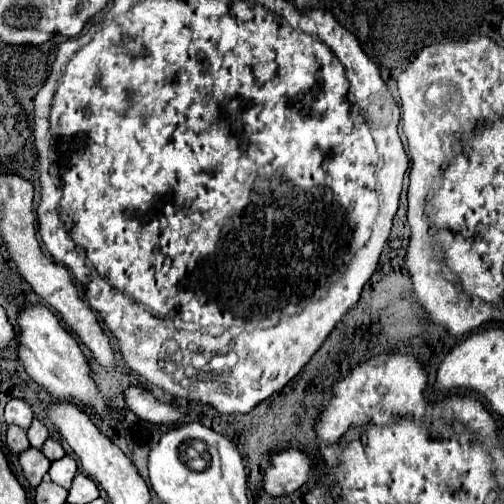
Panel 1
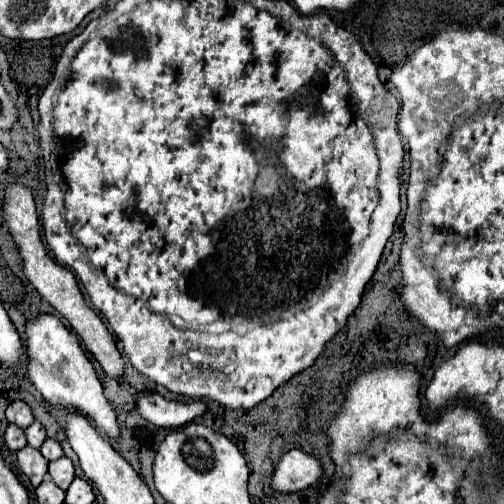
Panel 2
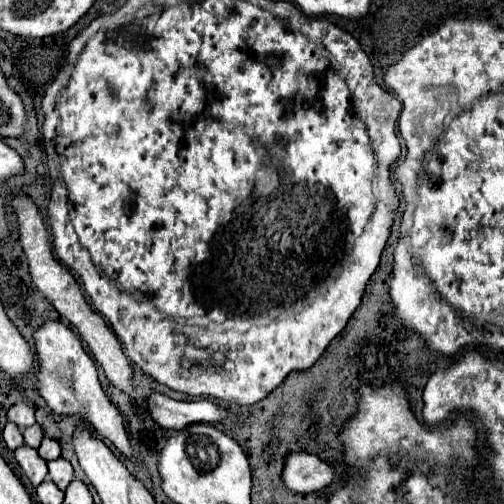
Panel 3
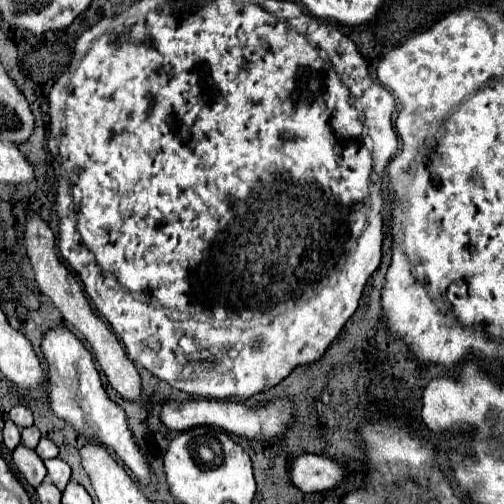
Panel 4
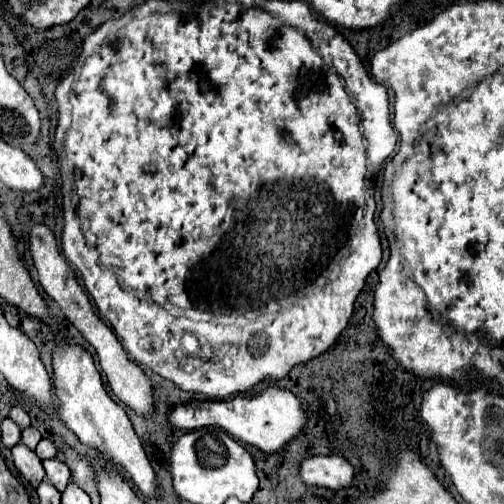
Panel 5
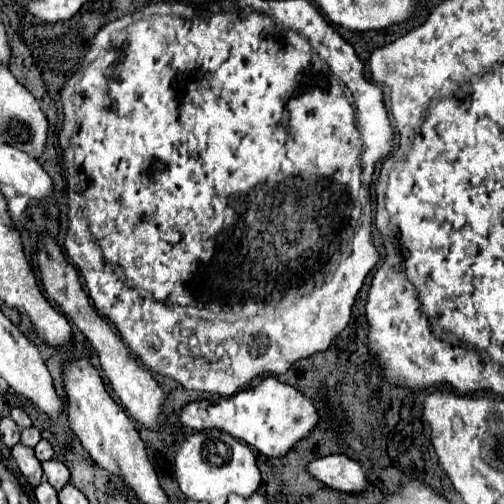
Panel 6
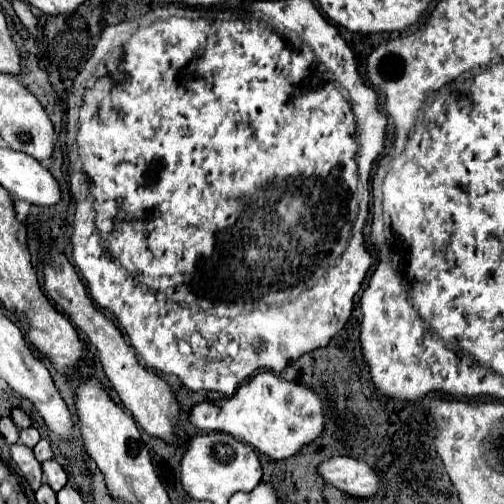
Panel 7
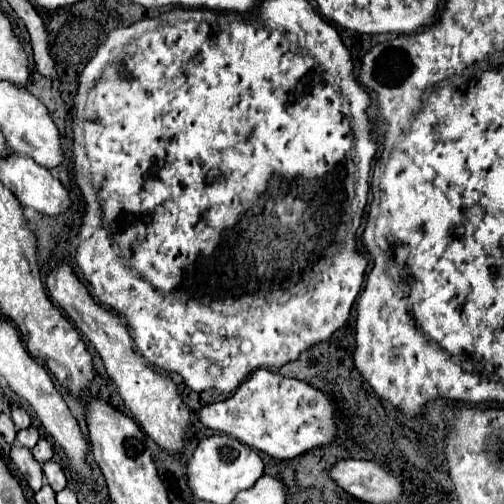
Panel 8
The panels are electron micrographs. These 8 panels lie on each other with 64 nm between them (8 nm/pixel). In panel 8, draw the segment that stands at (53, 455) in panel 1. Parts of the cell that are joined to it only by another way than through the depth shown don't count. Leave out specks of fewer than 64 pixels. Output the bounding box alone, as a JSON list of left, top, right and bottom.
[32,438,52,464]

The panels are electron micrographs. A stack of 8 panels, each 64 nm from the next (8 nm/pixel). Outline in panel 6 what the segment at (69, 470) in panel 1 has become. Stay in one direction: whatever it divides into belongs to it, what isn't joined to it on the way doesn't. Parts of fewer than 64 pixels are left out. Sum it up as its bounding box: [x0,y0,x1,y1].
[42,460,70,490]

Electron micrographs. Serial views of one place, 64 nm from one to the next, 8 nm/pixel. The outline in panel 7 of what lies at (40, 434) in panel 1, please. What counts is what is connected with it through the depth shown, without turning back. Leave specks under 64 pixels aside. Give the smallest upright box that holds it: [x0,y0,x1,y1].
[20,428,40,448]

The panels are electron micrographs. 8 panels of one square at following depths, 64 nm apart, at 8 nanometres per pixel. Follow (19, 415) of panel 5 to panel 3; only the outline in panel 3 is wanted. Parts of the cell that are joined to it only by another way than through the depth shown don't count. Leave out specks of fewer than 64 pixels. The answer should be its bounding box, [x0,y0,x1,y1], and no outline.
[8,402,34,430]

